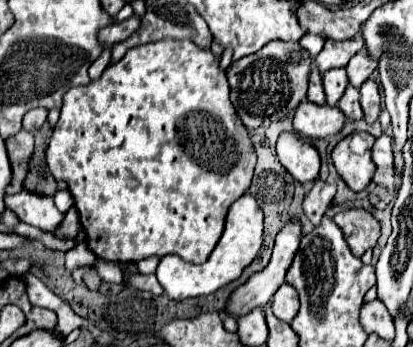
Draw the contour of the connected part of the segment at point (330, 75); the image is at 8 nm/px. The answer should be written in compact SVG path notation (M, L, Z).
M335 68L335 70L327 70L323 74L323 88L325 88L325 98L327 104L337 106L339 98L343 96L343 90L347 88L349 80L347 80L347 72L345 68Z

